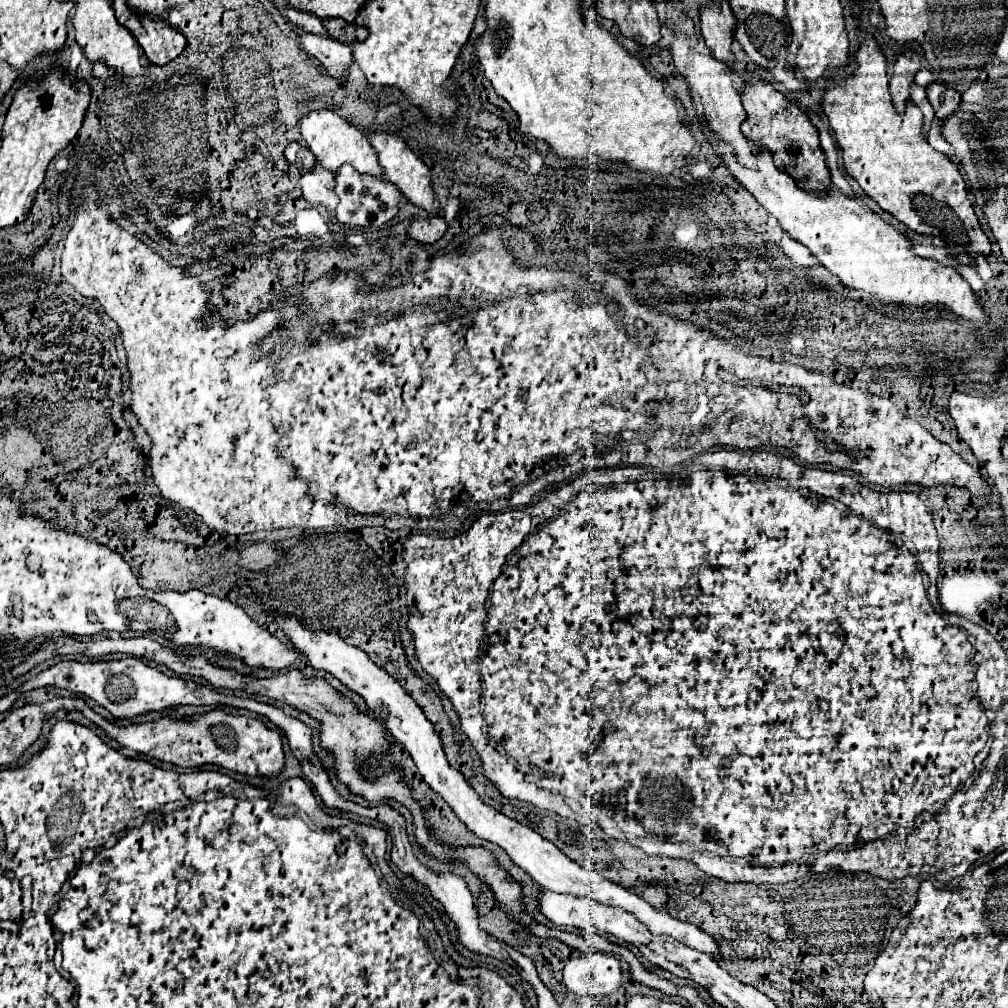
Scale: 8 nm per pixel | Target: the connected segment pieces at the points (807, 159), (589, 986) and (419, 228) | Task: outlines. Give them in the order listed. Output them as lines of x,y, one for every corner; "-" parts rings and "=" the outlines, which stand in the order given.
755,77
745,85
741,99
747,111
747,119
741,125
743,135
757,147
765,147
773,155
777,169
791,175
797,181
797,185
805,187
811,193
827,191
827,187
831,187
831,173
827,169
825,155
819,145
819,133
815,125
809,121
809,115
801,111
797,105
785,107
787,97
775,91
773,85
767,85
=
587,951
585,955
567,961
563,983
577,995
607,996
621,987
621,967
613,955
=
443,215
439,217
423,217
423,219
413,219
413,223
407,229
407,237
425,245
431,245
443,237
447,231
447,223

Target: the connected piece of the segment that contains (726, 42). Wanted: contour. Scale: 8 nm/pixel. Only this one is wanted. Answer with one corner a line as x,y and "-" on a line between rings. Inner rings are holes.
715,3
711,7
701,9
701,35
705,45
711,49
713,57
727,63
733,69
735,57
731,53
735,31
735,15
729,3

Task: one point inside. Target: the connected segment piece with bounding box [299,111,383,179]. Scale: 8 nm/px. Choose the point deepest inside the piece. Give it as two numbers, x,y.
333,142

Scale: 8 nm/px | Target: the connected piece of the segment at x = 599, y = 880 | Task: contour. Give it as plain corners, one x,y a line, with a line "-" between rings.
287,617
283,621
283,633
291,639
291,643
303,655
309,657
309,661
315,669
323,669
323,671
335,675
347,689
355,691
357,695
361,695
365,699
367,707
373,713
377,713
377,717
383,721
387,731
409,751
409,755
413,757
417,771
421,773
425,783
447,801
447,805
457,813
457,817
467,825
469,831
473,831
477,837
487,839
491,843
497,843
501,849
505,849
505,853
513,859
513,863
519,865
521,869
525,869
533,877
533,881
537,881
543,889
551,889
555,893
571,893
571,895
579,895
579,897
593,895
601,903
609,903
609,905
615,905
615,907
621,907
621,909
633,913
641,923
647,923
647,927
651,931
655,931
655,935
671,935
673,939
681,941
683,945
687,945
691,949
711,953
711,937
707,933
703,933
701,929
697,929
695,925
673,919
665,909
661,909
661,911
653,909
639,895
627,891
625,887
621,887
609,879
603,879
597,871
589,871
589,869
583,869
581,865
577,865
573,859
569,859
565,853
561,853
551,841
545,841
531,827
521,825
521,823
509,819
507,815
487,807
479,799
479,795
469,787
465,777
457,769
449,767
445,753
443,753
443,747
441,747
441,739
435,733
429,719
425,717
425,713
421,711
421,707
405,693
405,689
391,675
387,675
381,667
377,667
367,657
367,653
363,653
359,647
345,643
335,633
327,635
323,631
309,631
295,617

